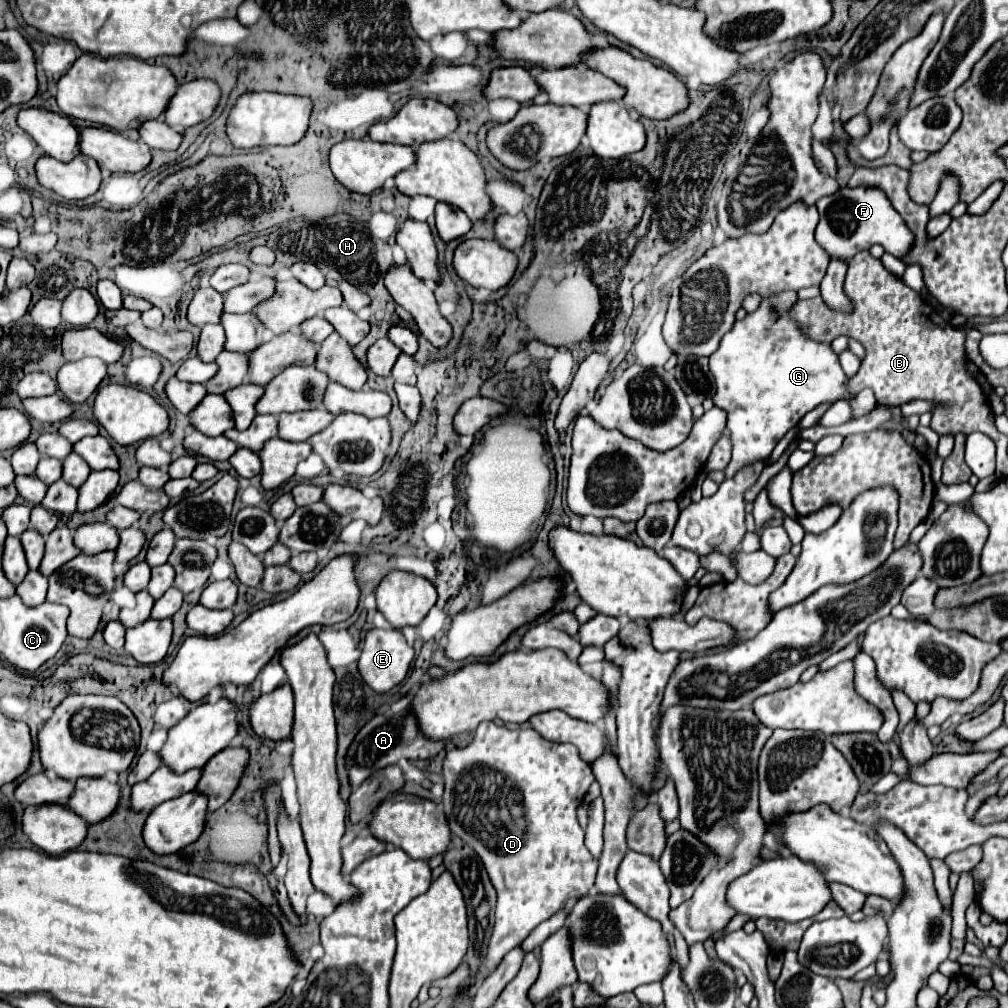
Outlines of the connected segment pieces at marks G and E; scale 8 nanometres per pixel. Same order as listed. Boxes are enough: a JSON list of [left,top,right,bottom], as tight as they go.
[[710,291,848,479],[358,629,414,693]]

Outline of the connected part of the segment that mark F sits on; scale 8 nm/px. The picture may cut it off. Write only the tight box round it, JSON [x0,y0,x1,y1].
[816,187,914,259]

